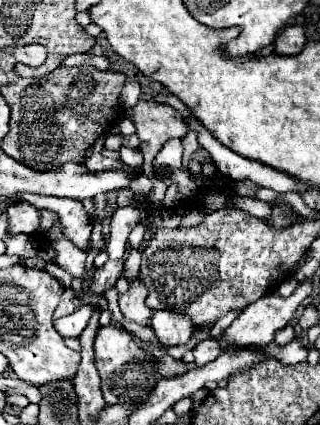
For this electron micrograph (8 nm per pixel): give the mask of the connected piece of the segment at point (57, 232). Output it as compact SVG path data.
M55 221L55 225L50 229L47 239L49 239L49 245L57 251L55 261L63 267L69 267L73 271L73 277L83 277L83 265L85 265L87 253L81 251L75 243L71 243L65 237L63 227L59 221Z

